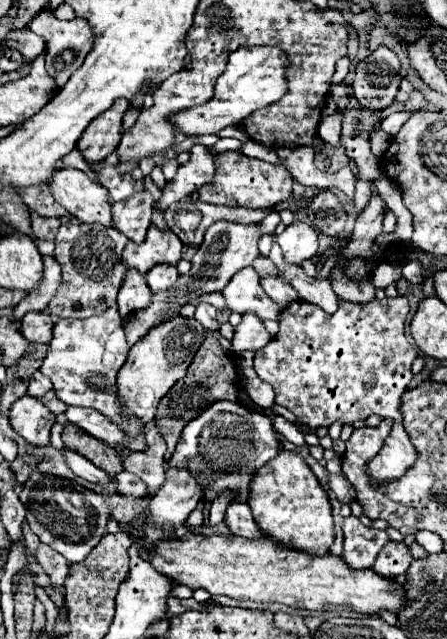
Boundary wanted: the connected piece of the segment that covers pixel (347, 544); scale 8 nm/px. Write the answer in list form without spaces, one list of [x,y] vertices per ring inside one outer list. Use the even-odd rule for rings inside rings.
[[[346,517],[342,521],[344,551],[342,559],[350,569],[372,567],[380,549],[390,541],[386,531],[378,531],[360,523],[358,517]]]

